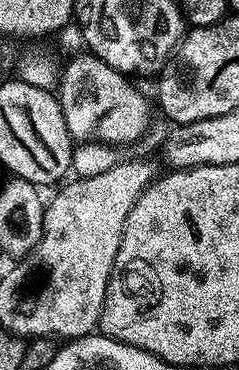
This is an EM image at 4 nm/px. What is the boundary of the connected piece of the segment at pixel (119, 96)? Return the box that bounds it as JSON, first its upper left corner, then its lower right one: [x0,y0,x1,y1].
[56,54,150,142]

